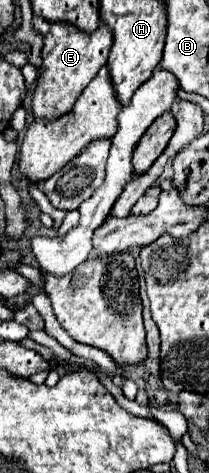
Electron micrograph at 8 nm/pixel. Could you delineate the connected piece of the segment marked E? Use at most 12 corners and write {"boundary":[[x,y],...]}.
{"boundary":[[112,34],[44,36],[34,118],[58,120],[106,64]]}

